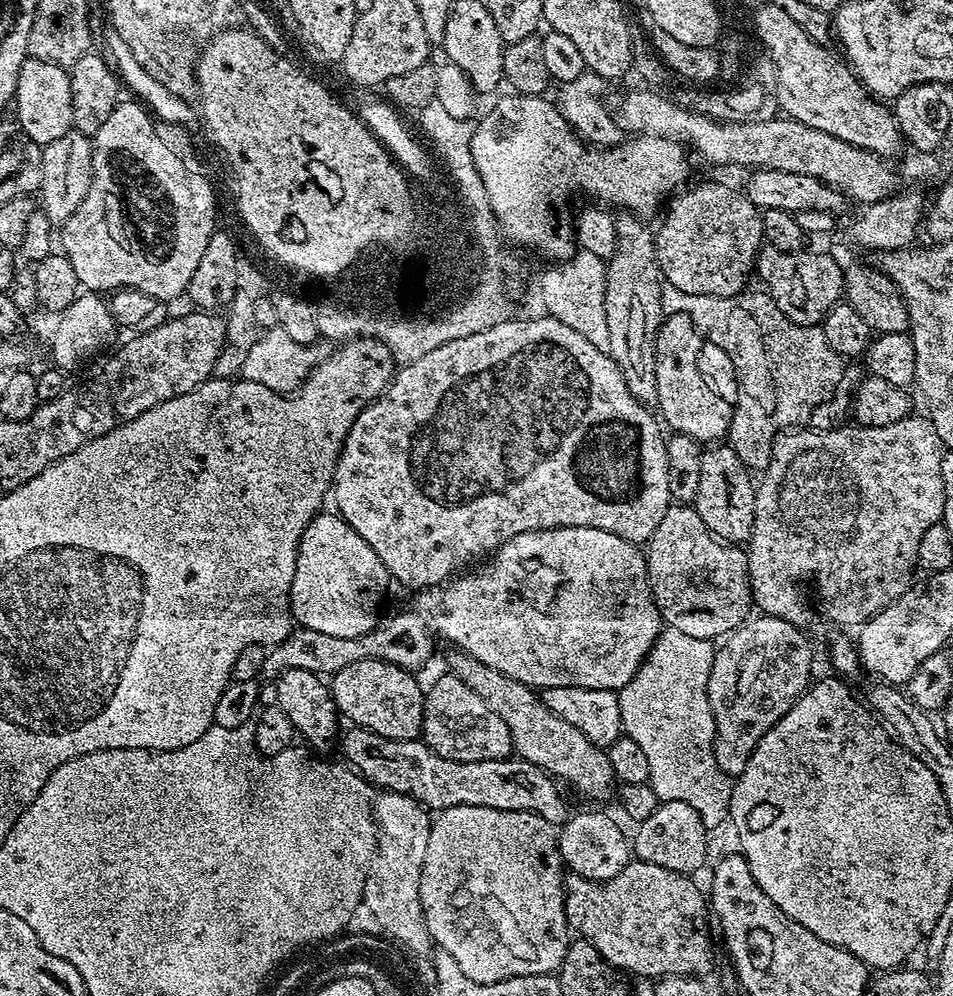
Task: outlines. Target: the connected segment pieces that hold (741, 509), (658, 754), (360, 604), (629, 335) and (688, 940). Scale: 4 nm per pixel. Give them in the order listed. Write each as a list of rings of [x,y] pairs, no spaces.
[[[720,442],[701,451],[698,494],[694,507],[716,539],[744,546],[752,537],[756,509],[756,488],[754,480],[752,484],[752,476],[753,473],[740,461],[736,451],[727,443]]]
[[[665,627],[660,637],[652,644],[644,664],[626,687],[619,689],[620,713],[624,723],[623,735],[634,738],[638,746],[650,758],[650,783],[657,801],[673,800],[694,806],[702,822],[710,830],[728,820],[728,807],[733,781],[718,766],[714,758],[714,714],[708,701],[708,679],[716,657],[713,641],[690,638],[682,630]]]
[[[332,510],[321,511],[315,521],[308,525],[308,531],[302,534],[300,545],[298,546],[298,554],[299,557],[297,557],[296,565],[294,566],[290,599],[292,602],[292,619],[299,627],[319,630],[321,634],[334,634],[334,638],[358,638],[377,627],[378,619],[376,620],[376,615],[379,614],[380,603],[384,600],[384,592],[380,588],[384,588],[387,584],[390,584],[388,571],[386,570],[386,566],[382,566],[382,558],[378,558],[378,554],[374,554],[374,550],[370,550],[370,546],[365,540],[363,540],[339,514]]]
[[[621,211],[615,217],[616,221],[616,249],[607,257],[607,272],[605,274],[605,310],[607,333],[610,334],[611,356],[618,370],[622,370],[622,378],[626,378],[626,386],[630,386],[630,394],[638,403],[645,406],[655,405],[658,398],[658,386],[654,382],[654,358],[656,357],[656,332],[660,329],[660,321],[665,315],[666,309],[660,301],[660,263],[656,261],[656,237],[653,229],[647,228],[641,217]]]
[[[635,858],[629,859],[626,867],[618,874],[614,874],[614,878],[609,880],[587,880],[581,876],[571,874],[565,875],[564,878],[564,913],[568,919],[569,929],[577,937],[589,940],[594,946],[594,950],[598,950],[598,954],[602,954],[602,958],[607,964],[619,970],[621,973],[633,972],[636,976],[652,976],[651,978],[659,978],[661,976],[695,976],[703,977],[703,972],[708,972],[712,968],[712,932],[708,929],[708,920],[710,924],[710,912],[706,907],[706,896],[700,893],[700,888],[695,884],[691,875],[675,872],[674,870],[666,870],[666,866],[654,866],[654,862],[646,862]]]

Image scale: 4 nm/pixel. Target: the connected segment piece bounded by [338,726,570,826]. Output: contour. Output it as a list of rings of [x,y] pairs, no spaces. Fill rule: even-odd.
[[[352,726],[349,729],[338,740],[338,748],[344,751],[343,759],[377,789],[414,798],[428,810],[443,810],[465,804],[507,812],[533,812],[546,818],[546,822],[553,826],[568,821],[570,809],[560,793],[561,785],[530,762],[519,758],[478,762],[447,760],[435,756],[420,738],[395,740],[382,738],[365,728]]]

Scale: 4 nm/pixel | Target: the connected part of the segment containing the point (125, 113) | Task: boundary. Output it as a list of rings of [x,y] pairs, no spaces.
[[[134,102],[136,104],[117,103],[116,109],[110,114],[110,118],[106,118],[106,122],[102,122],[102,130],[98,130],[98,134],[92,140],[92,157],[94,158],[94,170],[92,171],[92,181],[90,182],[90,190],[86,194],[86,198],[82,202],[82,206],[78,206],[78,210],[74,210],[74,214],[62,225],[61,234],[58,236],[58,244],[62,247],[62,255],[68,259],[70,266],[74,266],[74,274],[76,275],[76,283],[81,289],[91,290],[97,294],[108,294],[113,290],[132,288],[134,291],[140,291],[144,295],[153,296],[154,299],[163,302],[171,302],[175,296],[183,297],[188,291],[188,283],[190,278],[194,278],[194,270],[198,267],[198,262],[202,262],[202,253],[206,250],[206,242],[210,242],[212,233],[217,231],[216,224],[216,192],[208,191],[208,184],[199,178],[199,171],[196,170],[192,174],[185,171],[181,167],[182,161],[176,160],[173,151],[165,147],[165,143],[158,138],[155,133],[155,123],[150,115],[149,109],[143,103]]]

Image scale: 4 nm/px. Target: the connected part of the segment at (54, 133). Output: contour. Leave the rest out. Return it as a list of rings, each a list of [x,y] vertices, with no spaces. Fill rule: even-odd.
[[[31,58],[25,60],[22,70],[18,70],[15,108],[16,116],[20,119],[20,128],[24,131],[21,133],[35,144],[49,144],[54,142],[54,138],[62,138],[62,134],[73,131],[72,95],[68,72],[50,62]]]

